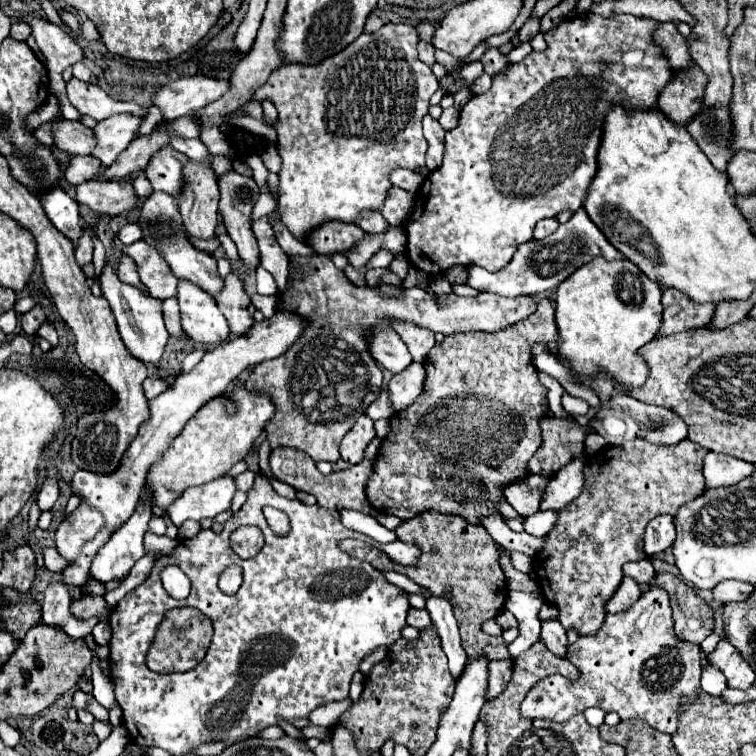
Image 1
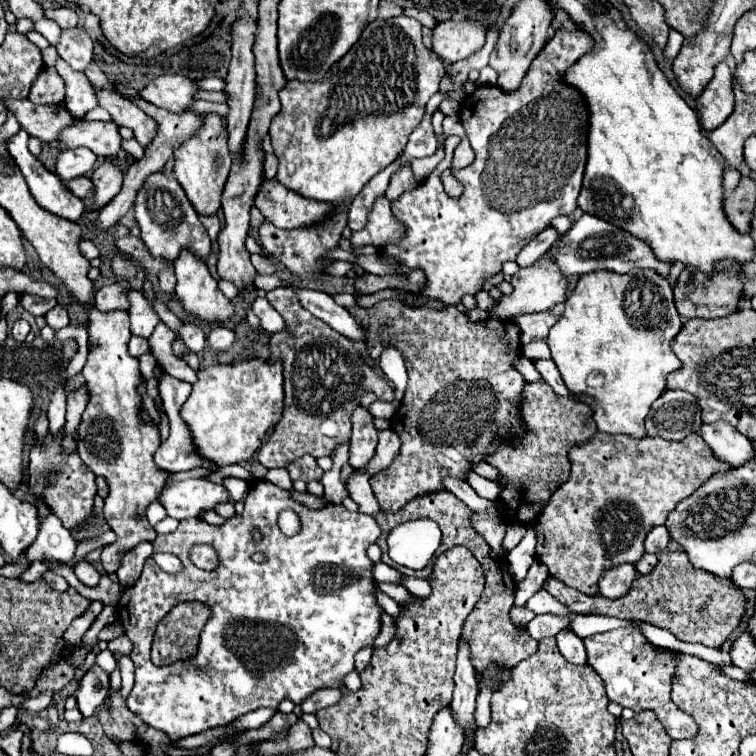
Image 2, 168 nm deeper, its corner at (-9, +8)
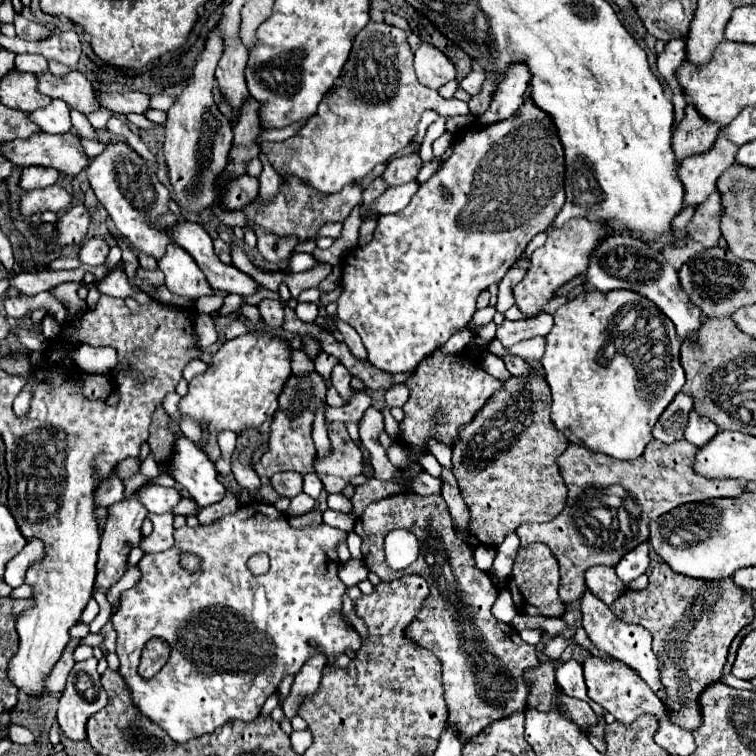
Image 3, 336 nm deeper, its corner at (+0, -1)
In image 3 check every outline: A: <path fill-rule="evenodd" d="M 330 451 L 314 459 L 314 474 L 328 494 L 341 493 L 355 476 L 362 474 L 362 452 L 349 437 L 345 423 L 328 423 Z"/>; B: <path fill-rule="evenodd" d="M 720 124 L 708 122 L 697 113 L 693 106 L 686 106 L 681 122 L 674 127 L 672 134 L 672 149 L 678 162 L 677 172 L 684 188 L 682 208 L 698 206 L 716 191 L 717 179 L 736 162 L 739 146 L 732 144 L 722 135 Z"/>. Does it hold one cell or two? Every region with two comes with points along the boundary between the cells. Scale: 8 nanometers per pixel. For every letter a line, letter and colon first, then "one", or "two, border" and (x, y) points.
A: one
B: two, border (720, 132), (714, 144), (706, 151), (685, 157), (678, 162)

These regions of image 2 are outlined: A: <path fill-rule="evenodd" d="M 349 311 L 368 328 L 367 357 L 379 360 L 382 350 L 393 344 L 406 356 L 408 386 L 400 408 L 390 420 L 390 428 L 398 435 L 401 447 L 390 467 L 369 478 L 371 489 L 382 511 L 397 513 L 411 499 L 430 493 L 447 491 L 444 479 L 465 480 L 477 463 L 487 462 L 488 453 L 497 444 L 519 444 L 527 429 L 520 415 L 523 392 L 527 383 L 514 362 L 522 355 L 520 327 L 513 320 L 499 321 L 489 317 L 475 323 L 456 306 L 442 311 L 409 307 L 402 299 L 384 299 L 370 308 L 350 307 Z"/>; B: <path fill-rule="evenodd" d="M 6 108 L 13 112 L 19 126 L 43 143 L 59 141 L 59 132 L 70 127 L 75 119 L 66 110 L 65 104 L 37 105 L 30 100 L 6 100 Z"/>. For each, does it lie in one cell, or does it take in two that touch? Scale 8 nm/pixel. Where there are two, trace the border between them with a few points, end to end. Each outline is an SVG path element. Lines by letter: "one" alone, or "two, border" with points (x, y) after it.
A: one
B: one

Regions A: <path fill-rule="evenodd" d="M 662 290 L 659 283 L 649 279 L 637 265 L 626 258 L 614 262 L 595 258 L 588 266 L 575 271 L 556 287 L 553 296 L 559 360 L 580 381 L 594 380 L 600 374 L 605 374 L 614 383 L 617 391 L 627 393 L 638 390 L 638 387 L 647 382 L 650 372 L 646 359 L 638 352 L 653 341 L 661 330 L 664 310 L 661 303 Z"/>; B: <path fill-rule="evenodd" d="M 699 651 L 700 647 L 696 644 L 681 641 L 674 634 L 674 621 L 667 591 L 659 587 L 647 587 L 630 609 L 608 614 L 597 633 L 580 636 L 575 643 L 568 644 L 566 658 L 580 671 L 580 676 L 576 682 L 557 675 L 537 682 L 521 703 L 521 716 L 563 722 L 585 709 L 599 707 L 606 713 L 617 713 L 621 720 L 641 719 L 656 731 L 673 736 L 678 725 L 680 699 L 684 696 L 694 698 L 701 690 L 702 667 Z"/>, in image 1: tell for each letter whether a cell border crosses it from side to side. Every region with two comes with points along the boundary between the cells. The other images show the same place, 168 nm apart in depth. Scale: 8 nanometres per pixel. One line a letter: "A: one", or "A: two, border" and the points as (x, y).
A: one
B: one

